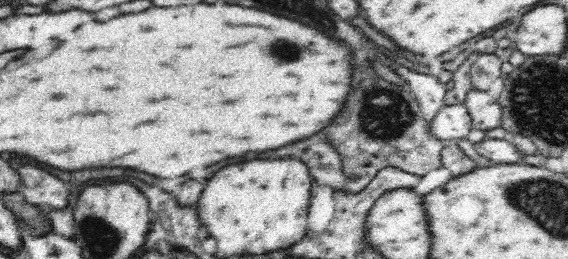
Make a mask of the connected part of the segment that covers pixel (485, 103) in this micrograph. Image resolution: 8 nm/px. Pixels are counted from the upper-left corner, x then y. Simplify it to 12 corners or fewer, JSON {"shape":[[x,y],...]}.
{"shape":[[487,91],[465,97],[473,127],[501,126],[501,104]]}

